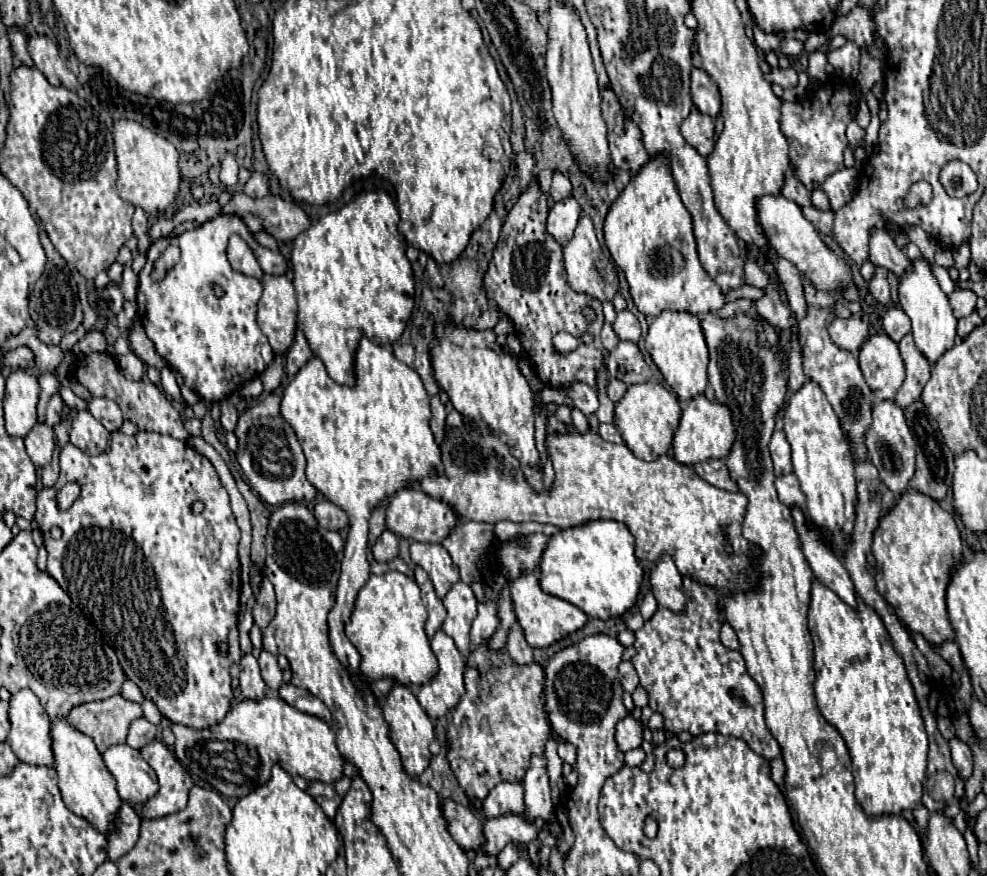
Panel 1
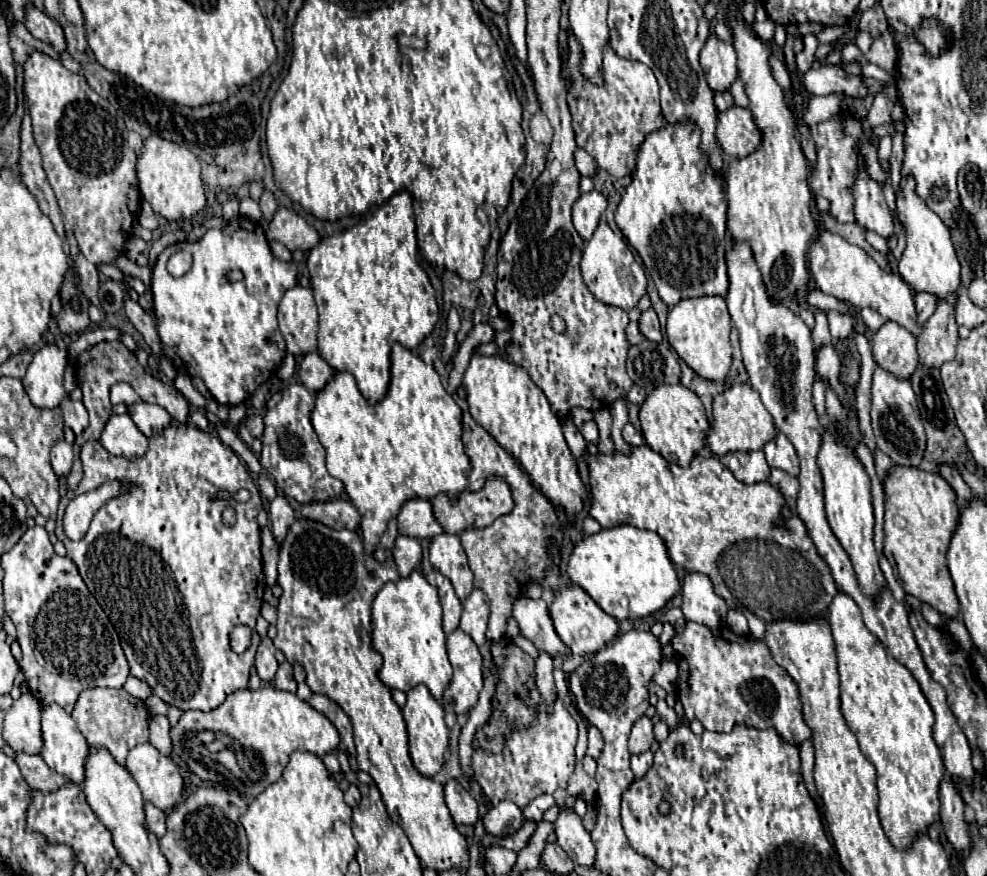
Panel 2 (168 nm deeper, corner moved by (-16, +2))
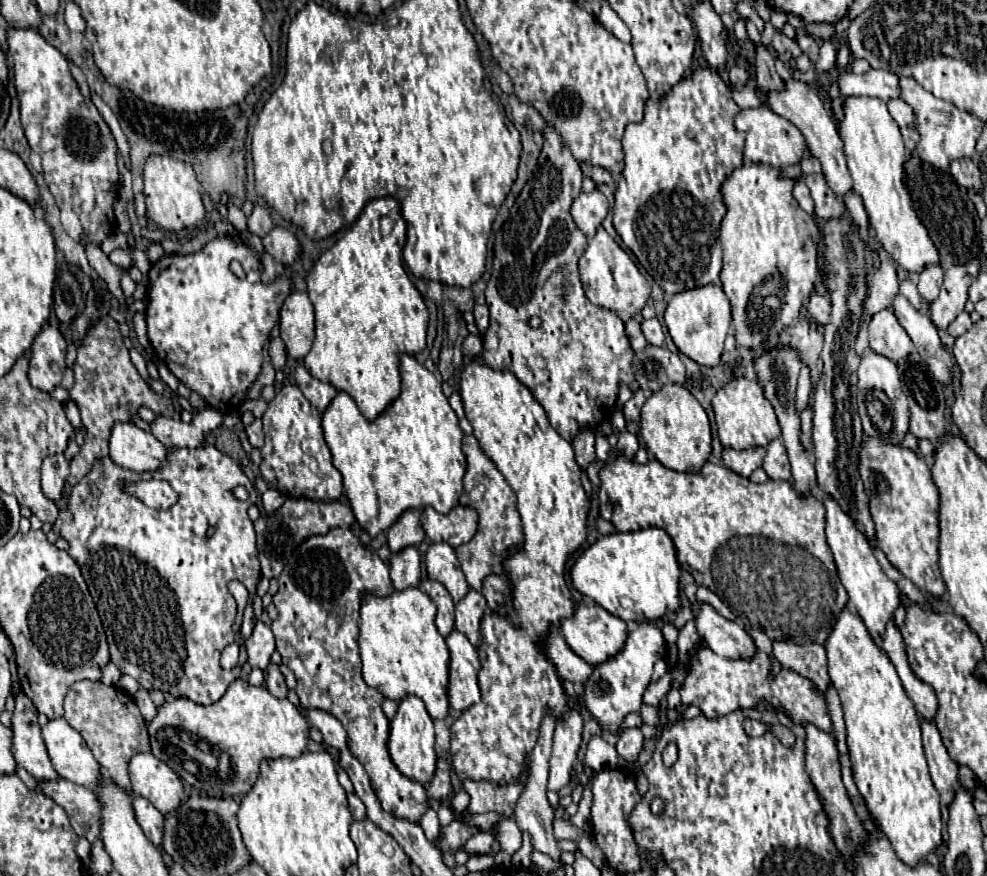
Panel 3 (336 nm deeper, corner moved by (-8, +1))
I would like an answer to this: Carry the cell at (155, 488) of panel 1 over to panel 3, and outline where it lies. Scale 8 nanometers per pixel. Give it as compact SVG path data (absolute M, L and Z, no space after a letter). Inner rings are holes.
M202 444L198 448L168 448L166 458L164 466L156 472L124 470L116 466L110 456L94 460L92 470L76 486L72 486L68 504L60 510L52 530L70 544L68 554L80 566L92 600L96 602L116 668L122 674L132 676L146 690L160 690L166 696L188 698L196 704L214 704L224 696L226 688L240 678L242 664L246 662L246 648L240 646L240 662L234 670L224 672L218 666L220 652L234 642L232 622L236 616L236 602L226 588L230 580L240 580L250 592L250 600L244 610L242 638L248 638L254 628L252 600L260 580L260 560L248 508L256 502L256 488L242 468L212 444ZM146 478L168 480L178 494L178 502L168 510L154 510L120 490L118 482L122 480L128 482ZM236 486L244 486L248 490L250 498L246 502L234 496L232 490ZM212 524L216 524L218 530L208 536L206 530Z

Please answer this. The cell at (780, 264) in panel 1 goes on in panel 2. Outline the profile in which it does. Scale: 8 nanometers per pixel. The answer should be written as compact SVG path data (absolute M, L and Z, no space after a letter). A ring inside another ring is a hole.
M824 311L816 313L816 325L812 329L812 341L816 345L816 349L824 347L824 345L832 345L832 335L828 331L828 319Z

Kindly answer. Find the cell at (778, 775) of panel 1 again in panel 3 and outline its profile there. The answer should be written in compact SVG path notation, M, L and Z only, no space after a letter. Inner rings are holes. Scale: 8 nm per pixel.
M808 724L806 726L806 772L822 800L822 806L824 806L824 812L828 816L828 822L830 822L830 834L834 838L834 844L836 848L846 856L850 858L852 852L856 852L856 844L860 844L864 840L864 830L856 818L856 812L854 812L854 806L852 806L852 800L842 784L842 778L840 778L840 766L838 766L838 750L836 750L836 744L832 740L832 736L828 732L822 732L818 730L816 726Z

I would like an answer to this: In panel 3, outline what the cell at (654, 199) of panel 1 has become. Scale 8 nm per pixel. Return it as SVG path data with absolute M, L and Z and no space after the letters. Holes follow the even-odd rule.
M698 68L680 80L664 100L648 100L644 120L640 124L628 124L622 138L626 166L614 192L614 228L666 296L688 290L690 282L694 286L720 284L722 248L718 244L720 226L714 214L724 214L726 210L720 186L728 174L742 164L744 150L744 136L732 128L738 106L730 94L732 90L716 70Z

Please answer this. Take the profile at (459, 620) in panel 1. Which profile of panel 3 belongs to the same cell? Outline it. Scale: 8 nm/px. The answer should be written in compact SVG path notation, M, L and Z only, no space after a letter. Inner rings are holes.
M468 592L458 604L456 604L456 630L462 632L472 646L480 644L480 622L486 612L488 604L480 592Z

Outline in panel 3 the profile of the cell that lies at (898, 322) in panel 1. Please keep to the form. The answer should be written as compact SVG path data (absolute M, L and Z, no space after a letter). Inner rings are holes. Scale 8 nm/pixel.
M928 266L928 268L924 268L924 272L920 272L918 294L926 304L932 304L936 300L940 284L942 284L942 276L944 276L942 266Z

